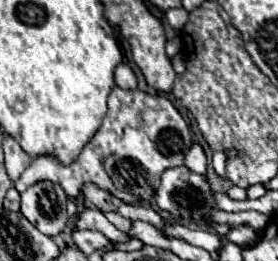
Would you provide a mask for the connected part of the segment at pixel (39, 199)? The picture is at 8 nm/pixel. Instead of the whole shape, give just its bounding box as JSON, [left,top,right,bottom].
[21,181,69,235]

